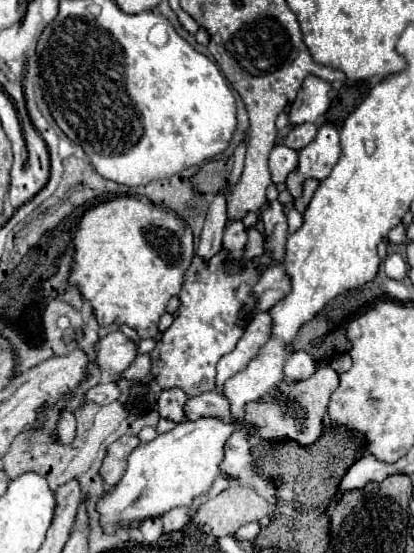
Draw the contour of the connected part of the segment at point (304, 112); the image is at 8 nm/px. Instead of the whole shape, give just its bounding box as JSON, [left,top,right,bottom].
[289,77,331,127]

